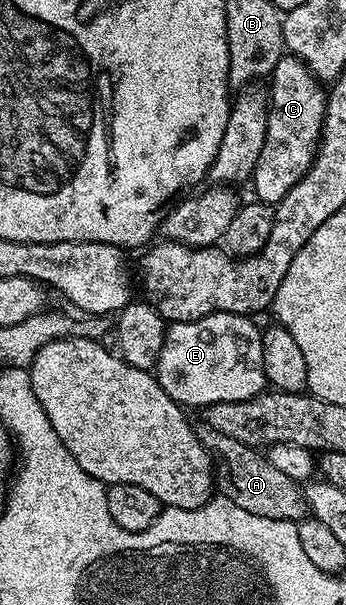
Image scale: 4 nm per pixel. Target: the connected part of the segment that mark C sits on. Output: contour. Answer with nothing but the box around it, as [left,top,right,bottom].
[251,54,327,205]

